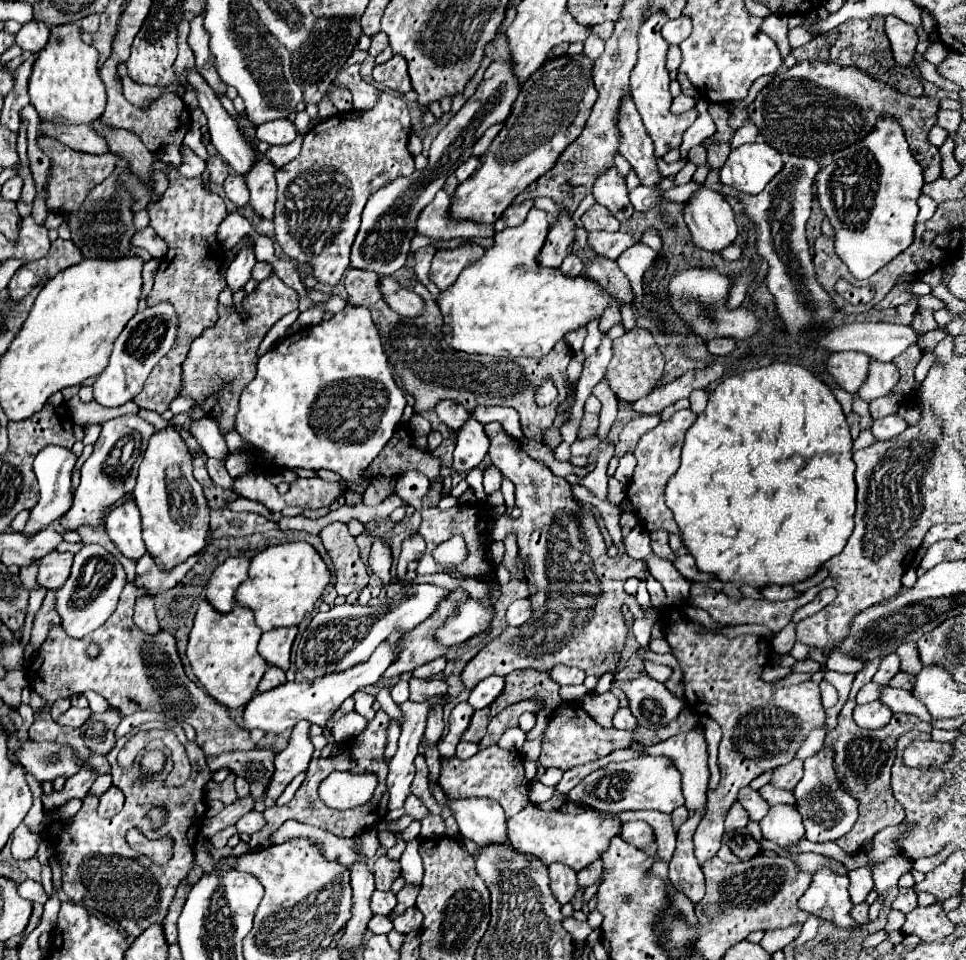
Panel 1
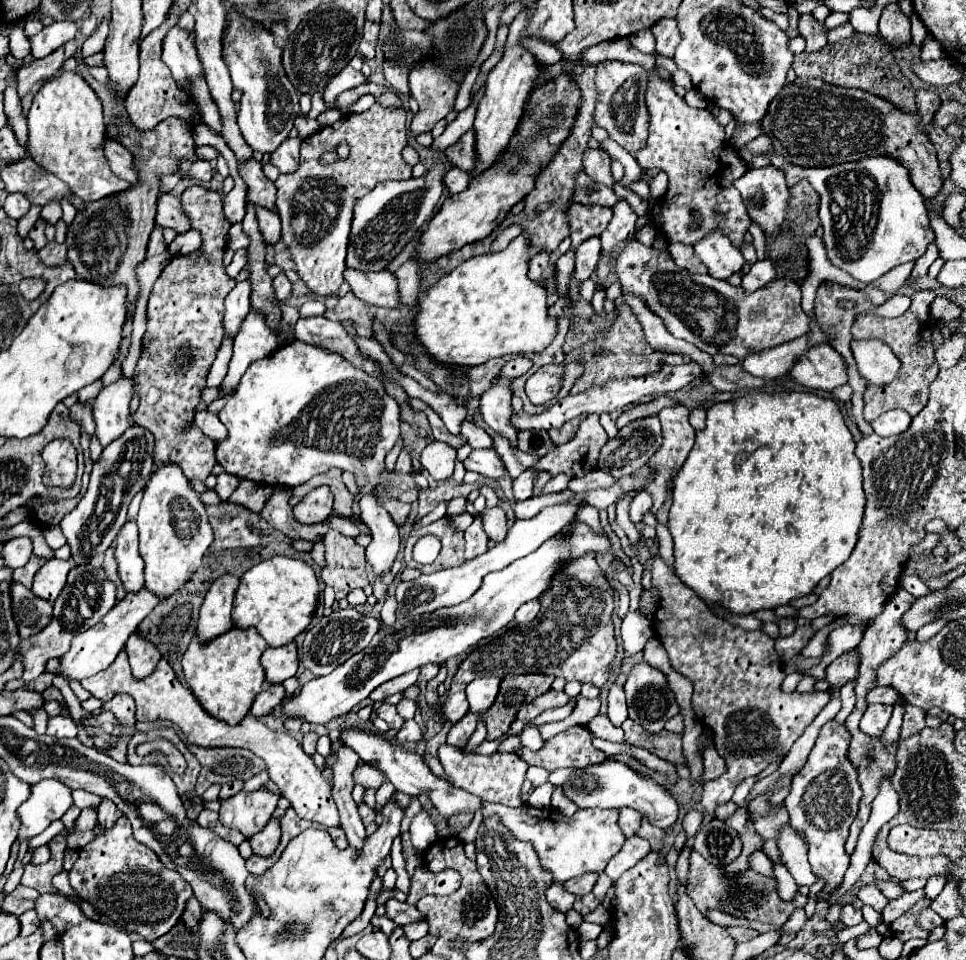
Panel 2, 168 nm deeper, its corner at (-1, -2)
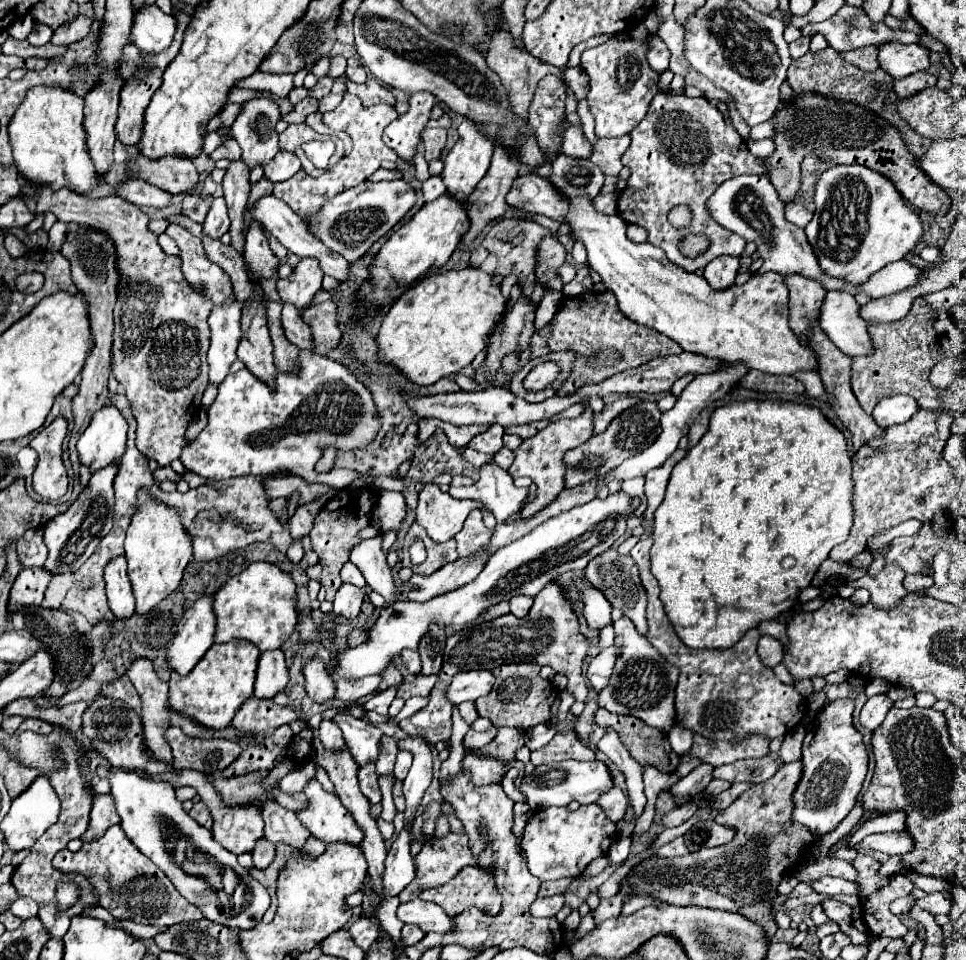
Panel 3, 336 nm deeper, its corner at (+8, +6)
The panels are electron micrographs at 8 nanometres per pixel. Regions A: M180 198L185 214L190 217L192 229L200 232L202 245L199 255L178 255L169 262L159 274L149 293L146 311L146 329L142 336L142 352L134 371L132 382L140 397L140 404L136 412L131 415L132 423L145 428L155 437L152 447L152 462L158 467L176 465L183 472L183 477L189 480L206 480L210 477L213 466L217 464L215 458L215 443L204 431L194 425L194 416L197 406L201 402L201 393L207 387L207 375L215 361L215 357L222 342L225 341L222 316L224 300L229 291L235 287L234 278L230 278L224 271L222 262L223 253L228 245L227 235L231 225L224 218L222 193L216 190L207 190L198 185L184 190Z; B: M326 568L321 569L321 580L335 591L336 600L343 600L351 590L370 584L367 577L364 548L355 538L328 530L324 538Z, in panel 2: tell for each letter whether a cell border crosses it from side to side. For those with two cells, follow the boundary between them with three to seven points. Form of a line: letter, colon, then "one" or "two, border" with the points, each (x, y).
A: one
B: one

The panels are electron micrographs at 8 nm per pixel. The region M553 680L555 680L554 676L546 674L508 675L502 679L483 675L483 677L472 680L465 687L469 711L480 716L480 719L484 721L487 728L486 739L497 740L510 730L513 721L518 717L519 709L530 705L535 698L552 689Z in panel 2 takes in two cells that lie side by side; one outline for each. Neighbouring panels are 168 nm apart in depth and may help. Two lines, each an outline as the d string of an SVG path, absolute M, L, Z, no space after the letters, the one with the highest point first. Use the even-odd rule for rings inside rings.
M546 674L508 675L502 678L495 703L480 716L487 728L486 739L494 741L505 735L518 717L519 709L551 690L553 680L554 676Z
M483 675L483 677L472 680L465 687L469 711L478 716L487 711L495 703L500 690L500 682L500 678L490 675Z

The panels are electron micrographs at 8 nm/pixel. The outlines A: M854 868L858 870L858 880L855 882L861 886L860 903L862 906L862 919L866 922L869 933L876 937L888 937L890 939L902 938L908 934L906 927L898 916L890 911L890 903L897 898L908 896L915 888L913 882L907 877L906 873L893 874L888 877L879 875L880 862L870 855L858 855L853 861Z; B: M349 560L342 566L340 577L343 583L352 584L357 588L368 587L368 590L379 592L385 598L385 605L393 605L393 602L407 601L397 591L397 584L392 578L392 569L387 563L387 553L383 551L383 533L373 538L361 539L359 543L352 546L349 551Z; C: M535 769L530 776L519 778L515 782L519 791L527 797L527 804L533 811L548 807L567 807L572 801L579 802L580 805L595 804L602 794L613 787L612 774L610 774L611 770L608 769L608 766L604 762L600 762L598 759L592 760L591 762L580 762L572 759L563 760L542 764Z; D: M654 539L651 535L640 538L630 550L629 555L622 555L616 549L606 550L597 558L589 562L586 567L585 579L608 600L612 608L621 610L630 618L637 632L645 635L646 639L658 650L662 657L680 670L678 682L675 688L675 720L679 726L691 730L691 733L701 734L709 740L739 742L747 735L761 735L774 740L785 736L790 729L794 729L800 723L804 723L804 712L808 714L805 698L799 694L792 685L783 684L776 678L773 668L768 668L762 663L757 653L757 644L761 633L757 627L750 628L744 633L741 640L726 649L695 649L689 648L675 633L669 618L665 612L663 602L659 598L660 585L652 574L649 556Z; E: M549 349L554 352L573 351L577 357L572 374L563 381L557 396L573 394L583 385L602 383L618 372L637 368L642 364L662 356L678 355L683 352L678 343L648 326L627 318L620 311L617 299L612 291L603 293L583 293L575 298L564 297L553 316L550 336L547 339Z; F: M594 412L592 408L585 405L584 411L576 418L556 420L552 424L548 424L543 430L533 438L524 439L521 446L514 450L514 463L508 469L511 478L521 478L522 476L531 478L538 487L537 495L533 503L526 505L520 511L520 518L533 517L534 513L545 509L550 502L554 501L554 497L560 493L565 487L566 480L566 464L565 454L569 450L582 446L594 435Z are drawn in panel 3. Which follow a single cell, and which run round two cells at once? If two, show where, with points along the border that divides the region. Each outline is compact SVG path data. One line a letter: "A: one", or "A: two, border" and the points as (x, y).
A: one
B: two, border (349, 561), (363, 575), (366, 586)
C: one
D: two, border (629, 555), (637, 568), (640, 583), (646, 594), (645, 618), (647, 630), (645, 635)
E: one
F: one

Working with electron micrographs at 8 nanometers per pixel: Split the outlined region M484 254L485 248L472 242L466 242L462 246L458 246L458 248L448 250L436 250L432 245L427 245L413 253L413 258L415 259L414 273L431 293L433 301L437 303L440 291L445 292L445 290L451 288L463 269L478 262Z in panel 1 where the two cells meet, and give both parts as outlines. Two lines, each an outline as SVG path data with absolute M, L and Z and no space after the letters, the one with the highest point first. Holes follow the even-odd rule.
M466 242L458 248L438 249L431 263L430 280L438 290L445 292L456 282L463 269L478 262L484 254L485 248L472 242Z
M427 245L422 247L413 253L414 263L414 273L417 275L419 281L427 288L431 293L433 301L437 303L439 298L440 290L437 286L430 280L430 267L432 266L432 260L434 259L434 254L436 254L436 249L432 245Z

